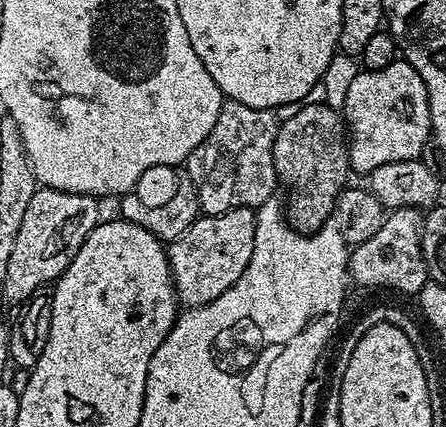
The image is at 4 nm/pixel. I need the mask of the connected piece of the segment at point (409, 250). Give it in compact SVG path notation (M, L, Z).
M401 208L400 210L392 210L386 215L381 224L381 228L377 228L377 232L373 236L369 236L369 240L365 240L365 244L354 247L349 254L349 278L352 283L355 282L359 286L376 286L377 289L383 290L400 290L403 294L418 295L419 290L429 281L427 276L427 265L423 260L423 249L419 243L419 231L421 229L421 214L418 209L410 210L409 208Z

